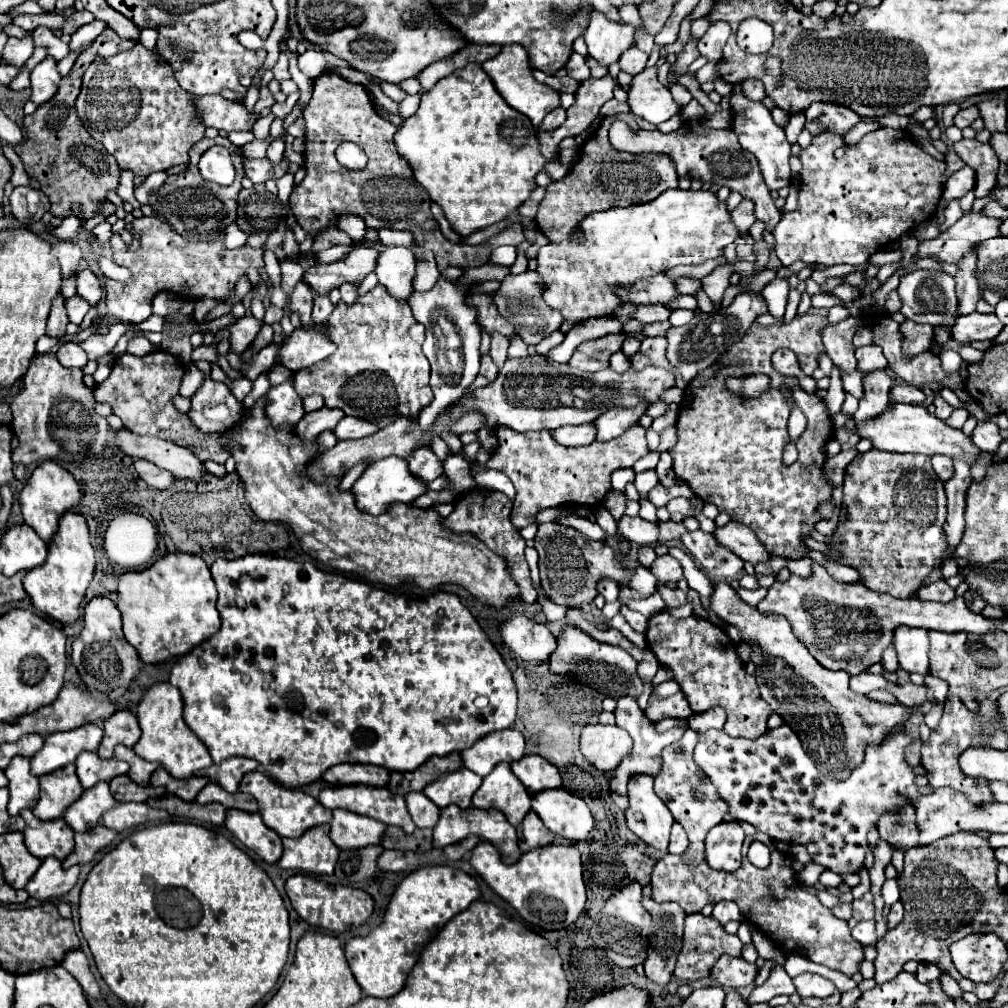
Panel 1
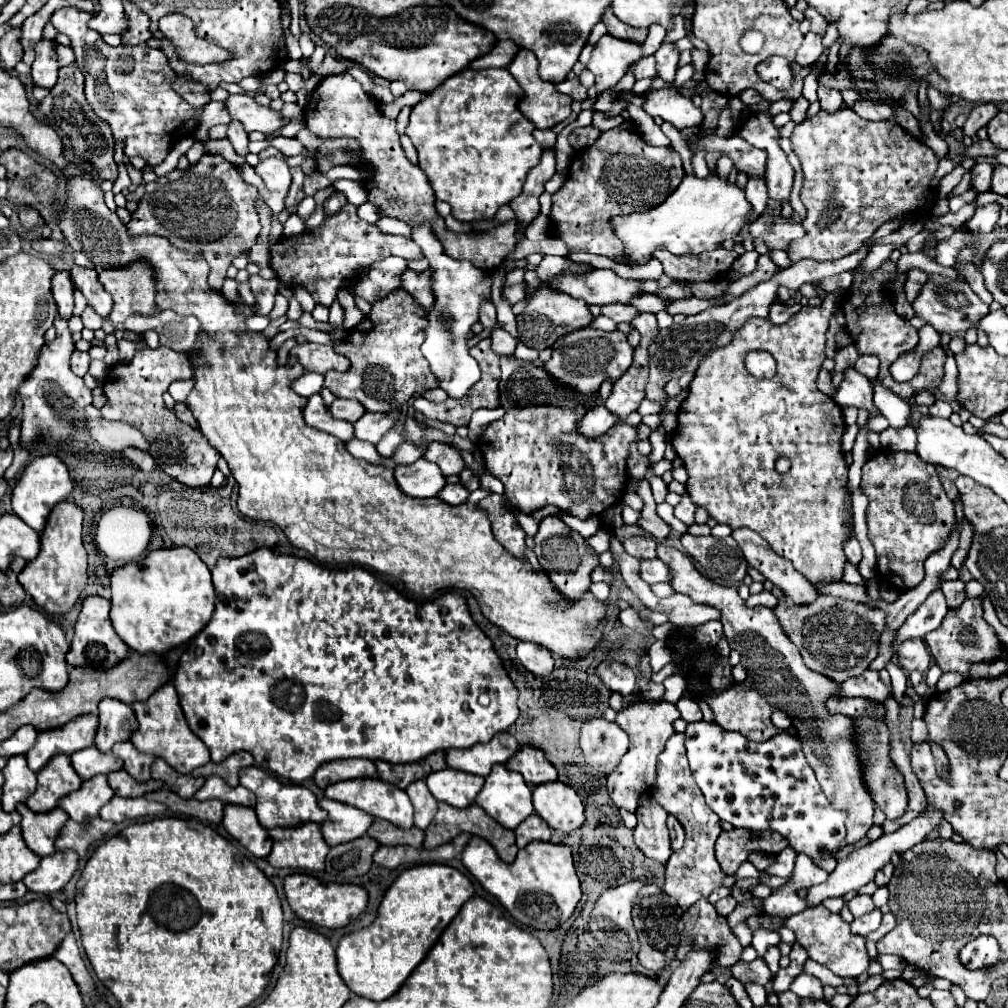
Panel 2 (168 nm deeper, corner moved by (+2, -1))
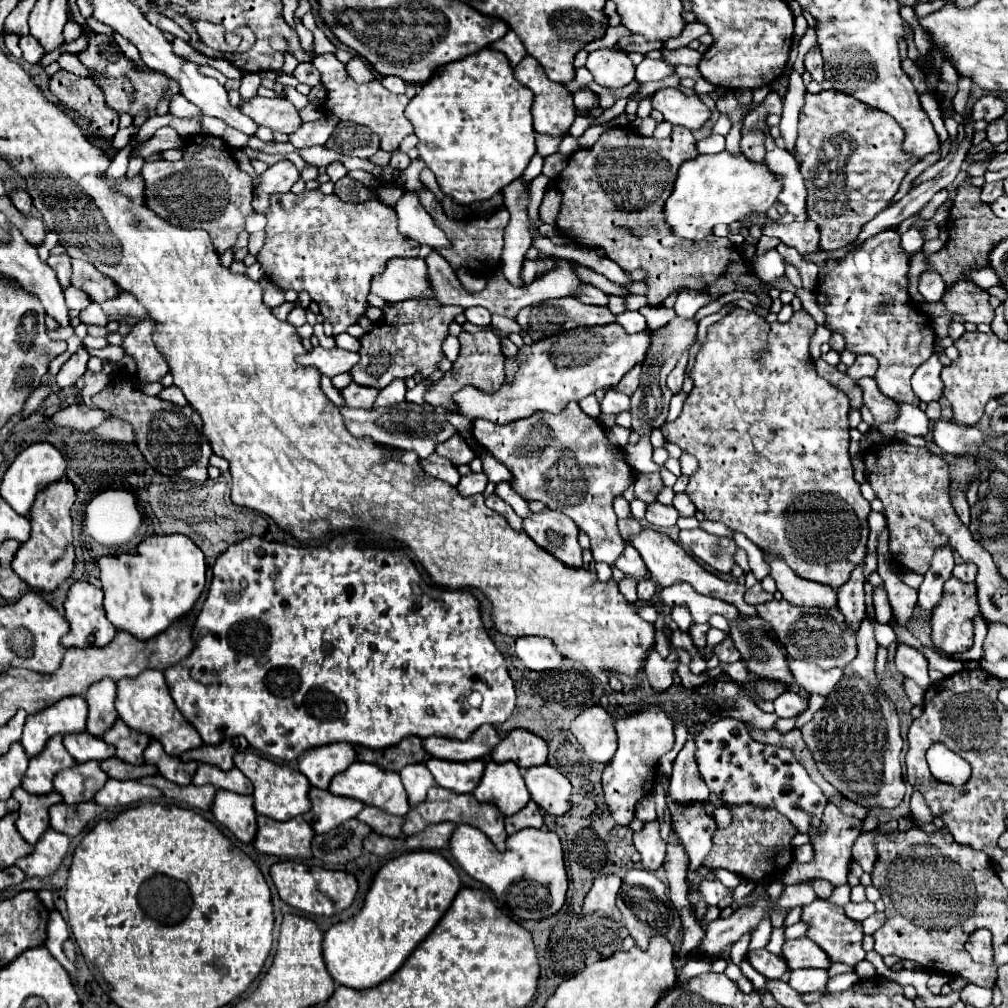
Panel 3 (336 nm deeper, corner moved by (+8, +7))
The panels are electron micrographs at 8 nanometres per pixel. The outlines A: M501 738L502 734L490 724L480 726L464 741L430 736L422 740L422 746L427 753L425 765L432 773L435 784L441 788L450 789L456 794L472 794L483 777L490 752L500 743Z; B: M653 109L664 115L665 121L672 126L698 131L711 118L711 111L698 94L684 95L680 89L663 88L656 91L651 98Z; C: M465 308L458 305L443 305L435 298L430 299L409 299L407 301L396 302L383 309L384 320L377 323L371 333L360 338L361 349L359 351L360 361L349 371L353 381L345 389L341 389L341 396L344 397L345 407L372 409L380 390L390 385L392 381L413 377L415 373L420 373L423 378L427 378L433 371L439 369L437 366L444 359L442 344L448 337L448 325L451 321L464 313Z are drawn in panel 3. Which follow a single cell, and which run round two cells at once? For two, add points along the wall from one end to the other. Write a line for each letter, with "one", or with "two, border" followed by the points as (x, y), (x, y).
A: two, border (427, 756), (436, 756), (460, 762), (480, 757), (486, 759)
B: one
C: two, border (353, 380), (359, 384), (380, 389)

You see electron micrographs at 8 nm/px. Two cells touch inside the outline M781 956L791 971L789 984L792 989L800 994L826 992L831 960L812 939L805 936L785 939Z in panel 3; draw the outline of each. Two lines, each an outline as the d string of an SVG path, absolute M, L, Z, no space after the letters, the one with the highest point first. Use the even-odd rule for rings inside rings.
M805 936L798 939L785 939L781 956L784 956L788 970L791 972L803 968L827 970L831 966L831 960L824 949Z
M818 968L796 969L791 972L789 984L800 994L826 992L829 980L828 970Z

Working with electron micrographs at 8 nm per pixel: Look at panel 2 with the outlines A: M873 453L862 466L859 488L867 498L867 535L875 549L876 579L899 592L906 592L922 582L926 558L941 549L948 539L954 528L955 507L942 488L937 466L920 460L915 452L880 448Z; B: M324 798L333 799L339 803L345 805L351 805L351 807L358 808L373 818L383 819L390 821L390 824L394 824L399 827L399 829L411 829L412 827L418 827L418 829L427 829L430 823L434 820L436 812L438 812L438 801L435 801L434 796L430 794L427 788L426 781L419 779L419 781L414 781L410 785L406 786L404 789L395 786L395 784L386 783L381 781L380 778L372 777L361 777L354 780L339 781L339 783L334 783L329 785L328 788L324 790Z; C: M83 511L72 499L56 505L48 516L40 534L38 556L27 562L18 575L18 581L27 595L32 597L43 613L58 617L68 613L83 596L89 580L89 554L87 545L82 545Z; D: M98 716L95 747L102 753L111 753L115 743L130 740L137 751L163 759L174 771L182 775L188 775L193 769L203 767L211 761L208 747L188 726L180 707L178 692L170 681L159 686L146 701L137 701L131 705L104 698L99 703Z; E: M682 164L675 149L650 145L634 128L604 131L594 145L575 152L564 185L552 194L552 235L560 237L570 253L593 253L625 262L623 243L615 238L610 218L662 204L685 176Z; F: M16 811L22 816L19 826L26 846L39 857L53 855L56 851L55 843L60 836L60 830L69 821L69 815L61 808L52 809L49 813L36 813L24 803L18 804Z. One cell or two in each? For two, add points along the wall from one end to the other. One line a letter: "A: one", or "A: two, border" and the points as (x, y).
A: one
B: two, border (404, 789), (411, 802), (412, 820), (415, 825)
C: one
D: two, border (131, 705), (138, 726), (131, 734), (130, 739)
E: one
F: one

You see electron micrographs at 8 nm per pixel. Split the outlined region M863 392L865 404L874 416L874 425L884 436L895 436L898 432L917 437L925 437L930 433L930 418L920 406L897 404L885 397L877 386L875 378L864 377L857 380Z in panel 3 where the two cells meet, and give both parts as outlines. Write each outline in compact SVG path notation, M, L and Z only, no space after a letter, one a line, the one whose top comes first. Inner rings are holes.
M864 377L857 380L857 384L863 392L863 404L865 404L874 416L874 425L894 422L899 415L899 404L893 399L885 397L877 386L875 378Z
M899 404L899 415L894 422L884 423L877 426L877 429L884 436L895 436L898 432L917 437L925 437L930 433L930 418L920 406L910 404Z

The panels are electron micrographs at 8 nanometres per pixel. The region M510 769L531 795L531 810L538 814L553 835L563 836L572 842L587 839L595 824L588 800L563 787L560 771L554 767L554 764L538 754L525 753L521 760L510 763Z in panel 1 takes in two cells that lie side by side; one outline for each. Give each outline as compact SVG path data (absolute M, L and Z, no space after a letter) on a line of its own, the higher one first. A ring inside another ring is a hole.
M528 754L510 763L512 773L520 779L530 795L563 786L560 771L538 754Z
M563 786L531 795L531 810L538 814L540 820L546 825L546 828L552 831L553 835L563 836L572 842L587 839L594 828L595 819L590 813L588 800L568 791Z

